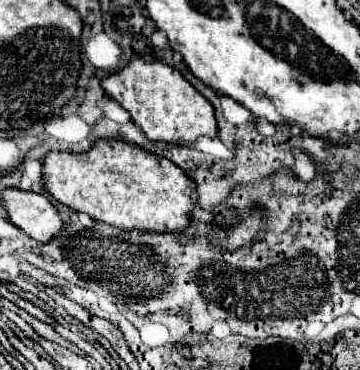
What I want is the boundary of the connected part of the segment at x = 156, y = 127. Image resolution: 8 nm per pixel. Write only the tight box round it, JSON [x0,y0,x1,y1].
[101,56,217,142]

